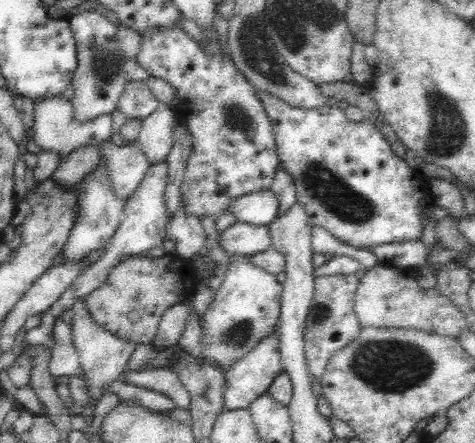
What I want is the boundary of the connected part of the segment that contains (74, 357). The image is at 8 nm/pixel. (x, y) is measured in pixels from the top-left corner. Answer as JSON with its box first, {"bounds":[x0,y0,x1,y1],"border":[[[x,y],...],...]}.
{"bounds":[49,317,85,378],"border":[[[57,317],[57,321],[55,321],[54,337],[55,346],[51,348],[49,363],[49,372],[52,378],[71,377],[71,375],[85,377],[73,342],[72,327],[67,326],[61,317]]]}

